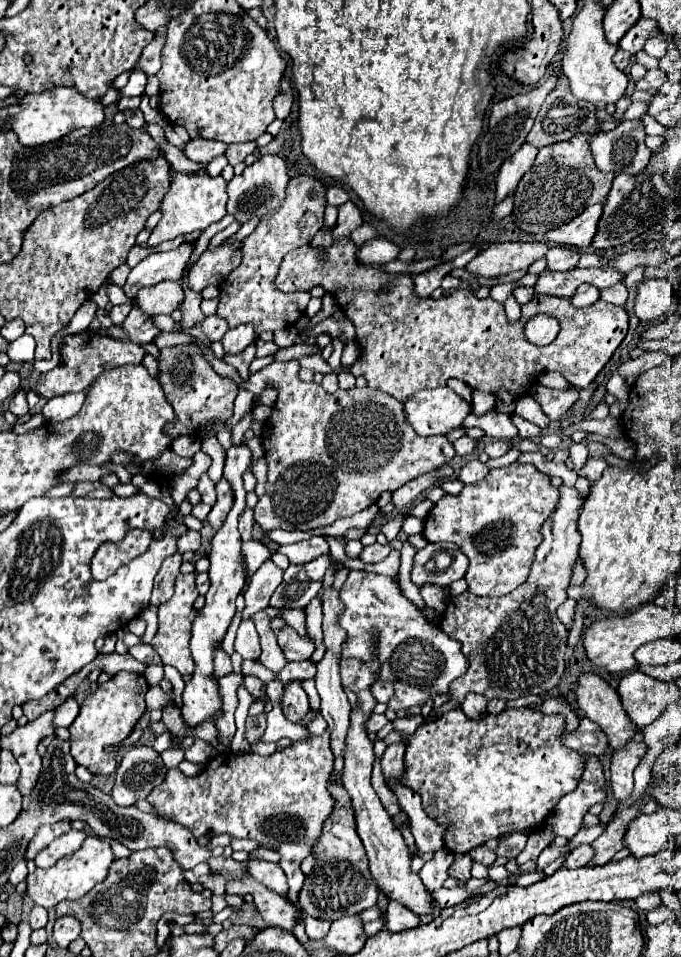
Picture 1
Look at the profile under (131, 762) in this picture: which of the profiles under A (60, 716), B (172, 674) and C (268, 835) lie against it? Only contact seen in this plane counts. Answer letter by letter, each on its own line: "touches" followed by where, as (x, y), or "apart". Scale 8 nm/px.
A: apart
B: apart
C: touches (156, 786)

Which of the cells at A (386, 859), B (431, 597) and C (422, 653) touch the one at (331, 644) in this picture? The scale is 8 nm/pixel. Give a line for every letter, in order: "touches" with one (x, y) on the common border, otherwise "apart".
A: touches (347, 733)
B: apart
C: touches (339, 625)

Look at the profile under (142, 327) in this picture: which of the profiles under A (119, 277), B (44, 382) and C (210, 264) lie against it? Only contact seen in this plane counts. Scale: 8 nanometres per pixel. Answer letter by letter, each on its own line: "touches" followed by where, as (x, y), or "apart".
A: apart
B: touches (134, 342)
C: apart

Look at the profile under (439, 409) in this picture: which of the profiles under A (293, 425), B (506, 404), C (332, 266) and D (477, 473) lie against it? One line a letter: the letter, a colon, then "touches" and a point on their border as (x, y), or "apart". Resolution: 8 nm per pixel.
A: touches (415, 430)
B: apart
C: touches (421, 390)
D: apart

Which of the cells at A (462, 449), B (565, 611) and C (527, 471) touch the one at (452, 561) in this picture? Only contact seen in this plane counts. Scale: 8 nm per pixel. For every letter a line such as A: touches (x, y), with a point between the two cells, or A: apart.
A: apart
B: apart
C: touches (459, 548)

